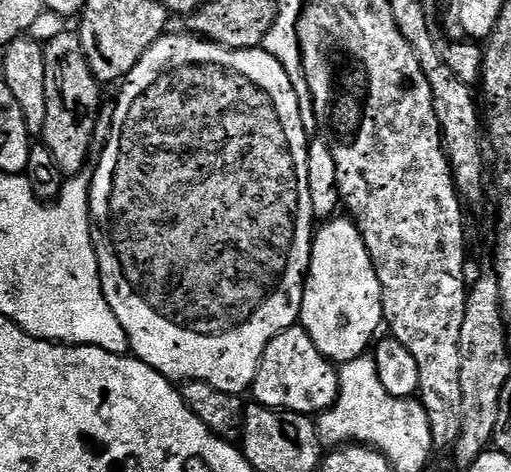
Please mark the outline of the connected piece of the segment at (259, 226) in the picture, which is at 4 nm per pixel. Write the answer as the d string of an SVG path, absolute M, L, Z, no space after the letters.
M166 34L161 36L143 54L143 58L135 67L129 71L123 83L120 85L121 97L117 100L117 109L113 112L113 129L105 140L105 149L99 154L101 160L93 168L93 181L91 182L91 194L89 195L89 223L93 229L93 248L97 251L97 269L101 275L103 294L107 298L107 306L119 318L119 326L129 339L132 355L141 360L147 366L151 366L160 376L166 376L170 382L188 382L190 380L202 380L215 390L223 390L234 394L245 394L252 389L253 379L259 370L259 362L267 350L267 346L283 330L294 327L301 315L301 303L303 302L303 290L305 289L305 278L309 274L309 259L313 253L313 238L315 235L315 221L313 219L313 207L311 206L311 190L307 187L307 154L309 153L310 133L307 134L307 125L299 114L299 98L295 98L297 85L287 78L287 72L271 54L263 50L250 50L247 52L235 52L231 48L225 48L221 44L211 44L207 40L192 34L185 36L172 36Z

